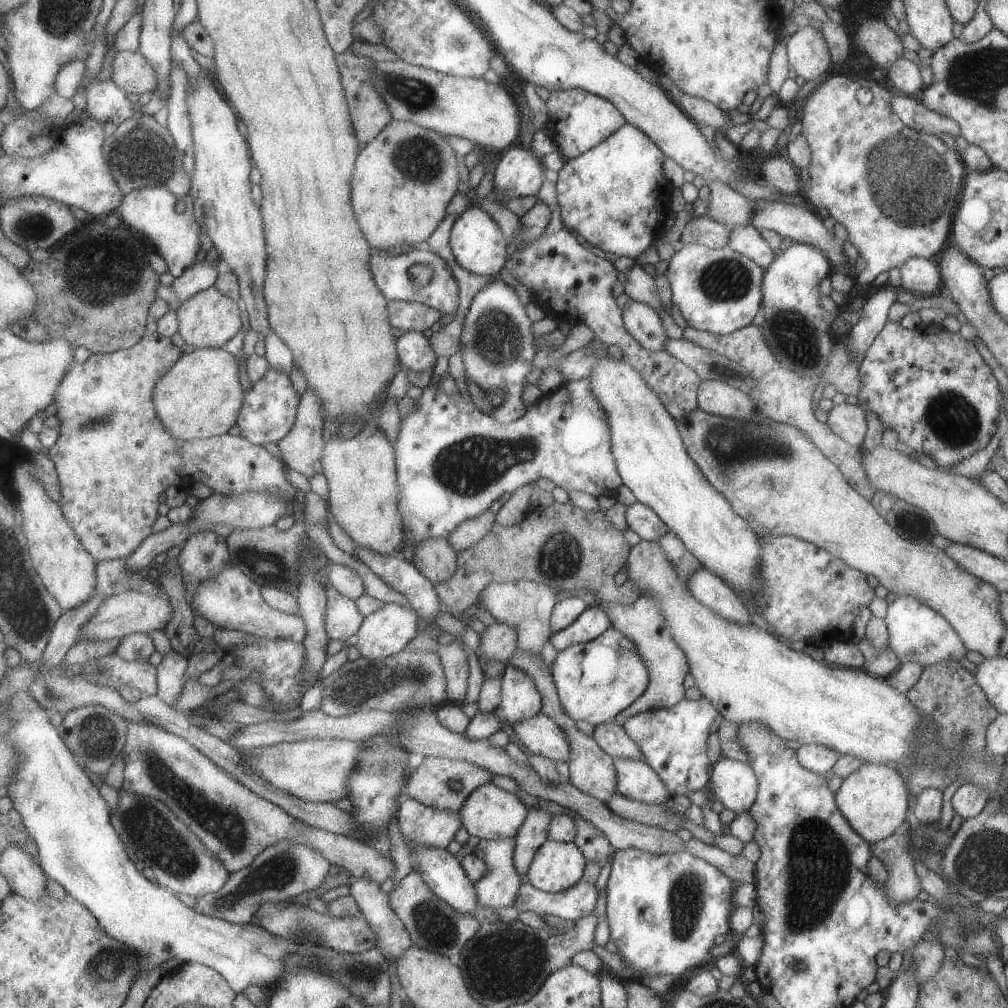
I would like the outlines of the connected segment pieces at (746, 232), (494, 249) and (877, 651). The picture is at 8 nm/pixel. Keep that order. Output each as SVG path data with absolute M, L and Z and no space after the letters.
M752 224L732 227L728 246L750 260L754 260L763 270L766 270L776 257L771 244L762 238L760 232Z
M476 205L462 213L457 220L451 234L451 247L461 267L481 276L498 276L506 268L510 258L510 248L504 230L484 208Z
M866 638L854 643L857 644L866 660L863 667L864 671L871 676L886 679L901 668L901 660L890 646L883 648L874 647Z

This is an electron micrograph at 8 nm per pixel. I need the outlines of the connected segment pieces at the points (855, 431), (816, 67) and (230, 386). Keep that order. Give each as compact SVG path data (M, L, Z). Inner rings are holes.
M843 403L829 412L827 425L831 432L850 446L861 448L867 434L867 415L858 405Z
M811 26L800 27L786 44L789 66L806 82L826 73L832 62L824 34Z
M222 348L196 349L184 355L158 382L154 402L162 422L182 440L210 439L228 434L238 425L246 402L246 391L240 380L238 356Z

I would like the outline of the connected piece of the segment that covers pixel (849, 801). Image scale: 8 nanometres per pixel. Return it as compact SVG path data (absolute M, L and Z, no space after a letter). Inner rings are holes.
M864 763L844 779L835 795L835 800L848 824L868 842L868 845L872 846L880 840L889 838L904 825L911 809L912 797L904 778L896 772L896 769L886 764Z

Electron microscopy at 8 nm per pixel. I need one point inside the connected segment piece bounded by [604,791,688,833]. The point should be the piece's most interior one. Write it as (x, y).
(660, 816)

